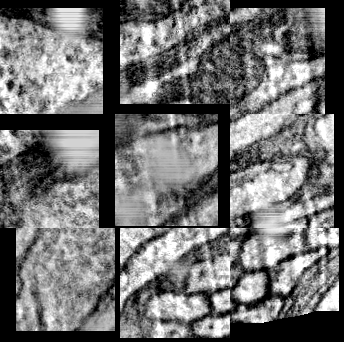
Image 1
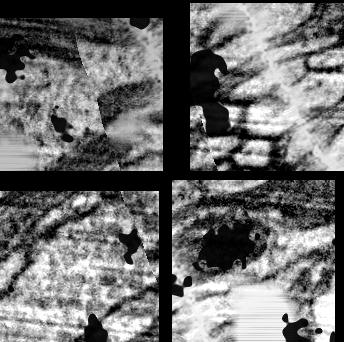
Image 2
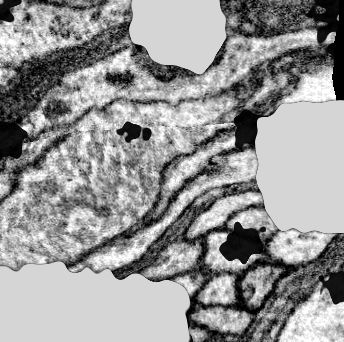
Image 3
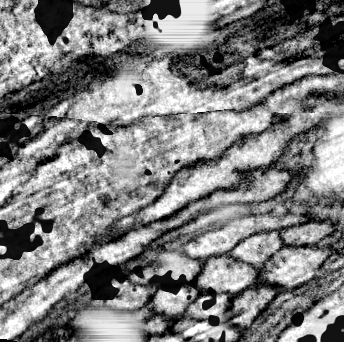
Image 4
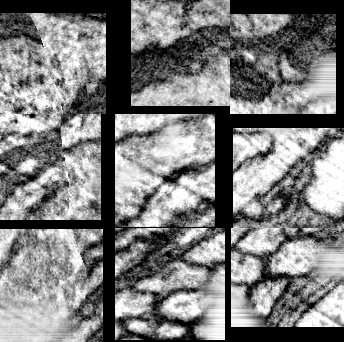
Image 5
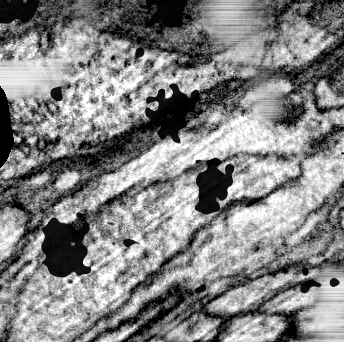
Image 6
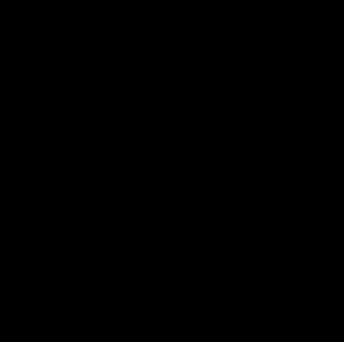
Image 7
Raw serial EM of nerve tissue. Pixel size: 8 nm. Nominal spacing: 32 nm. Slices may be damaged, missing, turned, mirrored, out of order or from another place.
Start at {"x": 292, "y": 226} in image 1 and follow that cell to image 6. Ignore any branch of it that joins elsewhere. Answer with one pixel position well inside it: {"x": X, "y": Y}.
{"x": 295, "y": 299}

